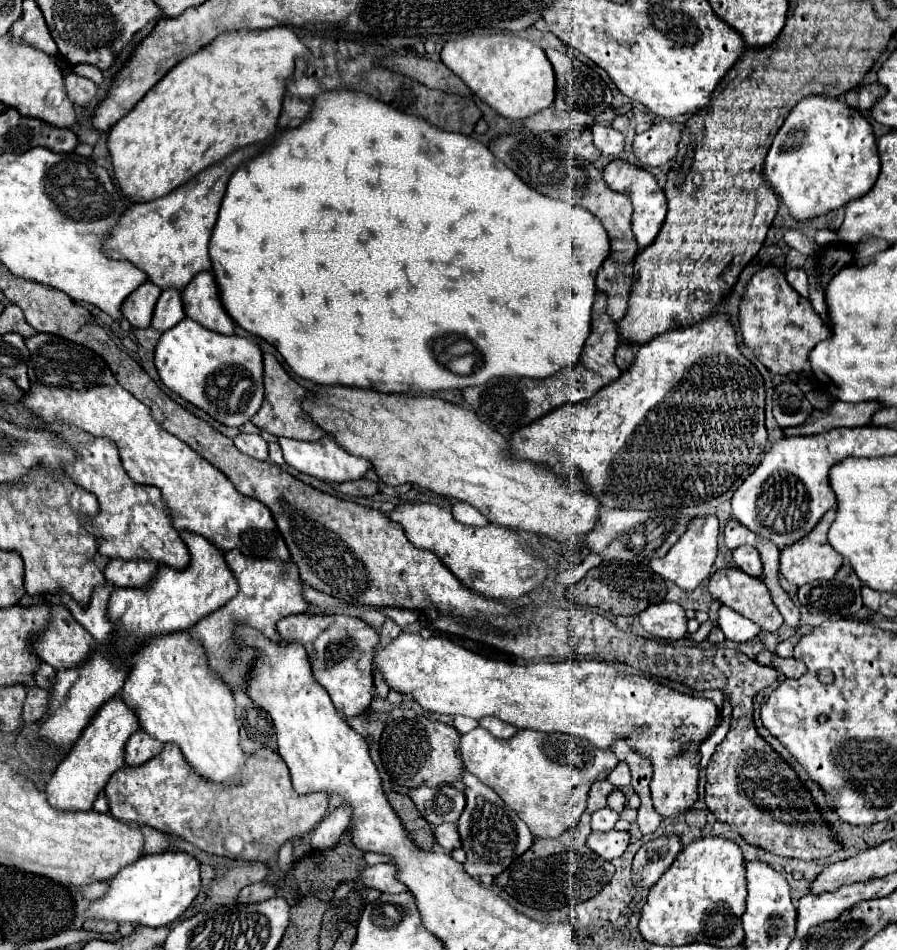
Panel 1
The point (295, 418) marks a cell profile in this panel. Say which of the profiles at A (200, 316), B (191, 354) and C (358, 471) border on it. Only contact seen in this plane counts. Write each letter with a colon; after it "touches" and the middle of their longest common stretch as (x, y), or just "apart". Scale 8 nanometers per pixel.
A: apart
B: touches (263, 386)
C: touches (303, 440)

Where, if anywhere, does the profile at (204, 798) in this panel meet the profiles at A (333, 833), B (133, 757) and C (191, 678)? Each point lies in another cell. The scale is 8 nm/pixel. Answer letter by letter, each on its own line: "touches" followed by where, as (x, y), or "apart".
A: touches (318, 824)
B: touches (146, 760)
C: touches (194, 770)

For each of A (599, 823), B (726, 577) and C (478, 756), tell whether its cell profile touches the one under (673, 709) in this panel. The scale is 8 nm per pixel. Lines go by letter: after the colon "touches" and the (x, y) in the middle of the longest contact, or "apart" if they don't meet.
A: apart
B: apart
C: touches (568, 733)

